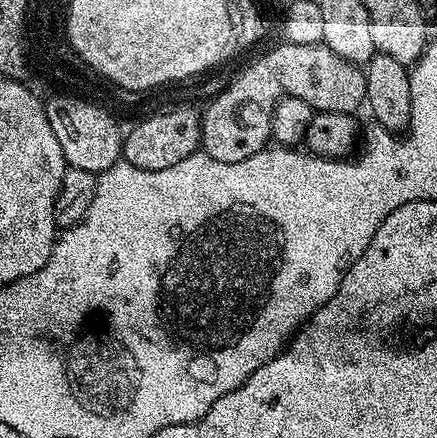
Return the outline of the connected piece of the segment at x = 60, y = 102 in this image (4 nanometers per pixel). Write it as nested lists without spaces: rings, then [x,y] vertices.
[[[68,94],[72,96],[47,97],[44,109],[46,118],[50,118],[50,130],[54,130],[54,138],[58,138],[58,146],[62,146],[64,163],[67,167],[86,170],[87,172],[102,173],[110,170],[110,166],[121,163],[122,160],[122,128],[116,125],[116,120],[104,108],[83,100],[80,94]]]

